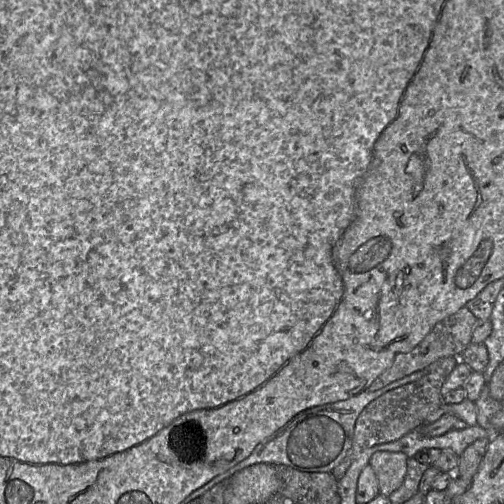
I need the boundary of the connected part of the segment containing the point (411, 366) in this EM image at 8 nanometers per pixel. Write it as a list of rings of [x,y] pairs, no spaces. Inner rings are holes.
[[[466,306],[438,322],[415,348],[410,352],[400,354],[393,364],[373,381],[368,390],[375,391],[381,389],[393,381],[427,368],[439,359],[449,356],[458,356],[460,359],[460,355],[464,350],[473,343],[472,334],[477,323],[478,319]]]

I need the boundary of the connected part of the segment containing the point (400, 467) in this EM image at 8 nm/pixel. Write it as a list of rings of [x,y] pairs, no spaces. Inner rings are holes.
[[[377,451],[369,464],[378,479],[379,494],[389,497],[404,482],[408,457],[403,452]]]

